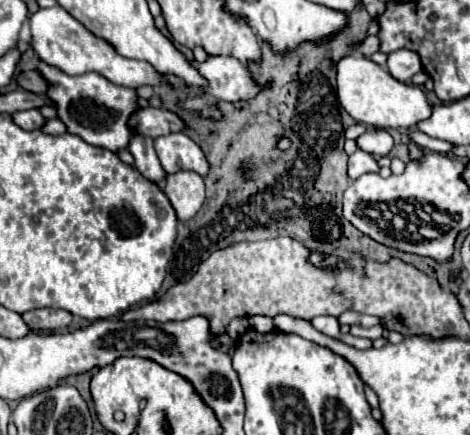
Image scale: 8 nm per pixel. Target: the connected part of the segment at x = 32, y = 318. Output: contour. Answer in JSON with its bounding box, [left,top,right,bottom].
[22,309,72,331]

